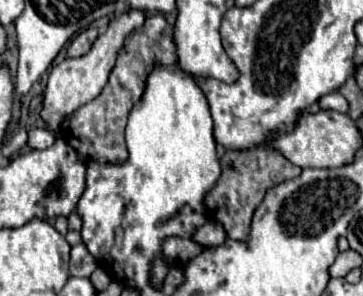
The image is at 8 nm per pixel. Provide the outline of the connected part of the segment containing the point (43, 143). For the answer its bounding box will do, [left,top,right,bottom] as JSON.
[29,129,59,149]

